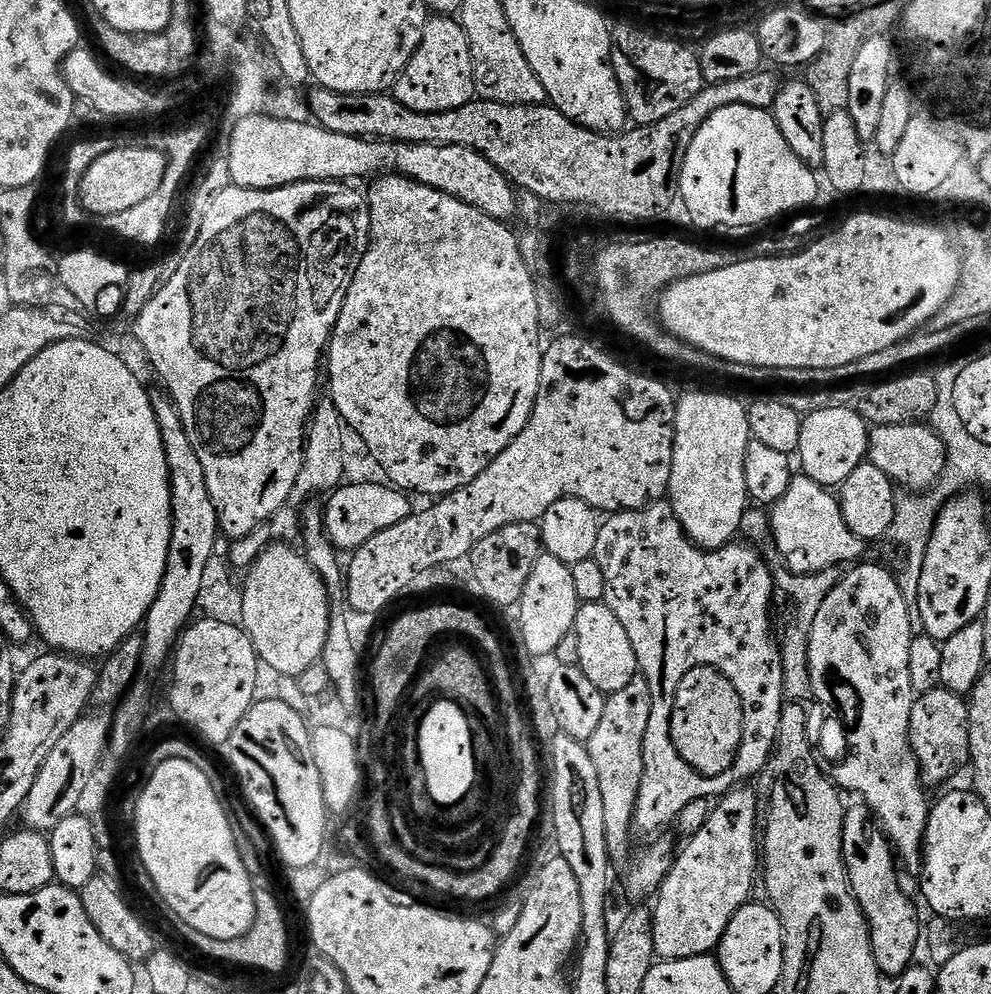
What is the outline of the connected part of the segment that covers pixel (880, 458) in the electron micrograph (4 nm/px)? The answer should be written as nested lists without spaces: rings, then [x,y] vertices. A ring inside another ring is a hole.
[[[924,422],[902,426],[875,426],[868,434],[867,459],[901,489],[923,493],[943,474],[947,450],[940,435]]]

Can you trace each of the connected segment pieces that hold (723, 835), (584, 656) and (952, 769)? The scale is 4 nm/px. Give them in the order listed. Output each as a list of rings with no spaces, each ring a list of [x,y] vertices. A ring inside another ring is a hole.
[[[737,786],[719,797],[702,830],[694,834],[683,845],[680,856],[678,852],[673,859],[672,868],[655,897],[652,913],[654,952],[660,960],[698,958],[715,953],[722,934],[726,934],[726,926],[730,926],[730,918],[738,914],[743,904],[749,903],[752,885],[758,879],[758,824],[756,828],[756,792],[748,787],[752,786]]]
[[[603,602],[598,604],[581,603],[574,635],[578,638],[578,658],[580,668],[598,686],[598,690],[611,694],[623,690],[637,676],[636,655],[634,646],[630,646],[630,638],[622,622],[618,622],[614,610],[610,610]]]
[[[935,688],[915,697],[910,714],[912,749],[920,762],[925,785],[944,784],[960,767],[969,763],[968,700],[945,688]]]

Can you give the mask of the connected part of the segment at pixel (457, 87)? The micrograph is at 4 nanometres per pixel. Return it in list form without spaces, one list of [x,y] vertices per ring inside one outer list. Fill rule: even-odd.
[[[439,14],[429,19],[418,50],[414,50],[410,62],[396,79],[394,95],[402,106],[415,112],[445,112],[466,106],[474,99],[476,84],[472,80],[470,42],[466,42],[459,19]]]

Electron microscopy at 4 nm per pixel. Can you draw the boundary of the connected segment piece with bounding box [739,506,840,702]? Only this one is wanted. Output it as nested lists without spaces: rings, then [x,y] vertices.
[[[750,506],[743,512],[739,535],[745,543],[755,549],[766,562],[772,574],[773,585],[790,600],[792,604],[792,620],[786,624],[786,632],[780,638],[780,661],[783,666],[784,697],[790,702],[808,702],[814,698],[813,683],[809,672],[809,642],[813,632],[814,619],[818,616],[822,602],[837,585],[840,574],[837,569],[815,572],[810,575],[796,575],[780,557],[780,551],[773,538],[771,515],[760,506]]]

